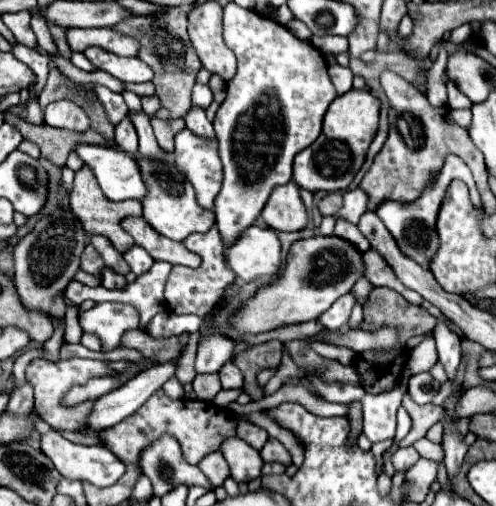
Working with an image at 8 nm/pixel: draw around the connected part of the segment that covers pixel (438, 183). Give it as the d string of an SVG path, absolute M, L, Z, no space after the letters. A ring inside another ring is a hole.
M446 155L444 159L444 165L442 165L442 171L434 177L434 183L430 183L430 187L426 187L426 191L416 199L416 201L410 201L410 203L394 203L394 201L386 201L386 203L380 203L380 207L376 209L378 217L384 221L384 225L388 227L388 231L394 235L396 243L400 245L400 249L412 257L416 263L420 263L422 267L428 267L428 259L434 255L434 251L438 249L438 235L436 235L436 215L438 215L438 209L440 209L440 203L444 199L444 193L446 193L446 187L452 179L462 179L468 189L470 189L470 197L472 197L472 203L478 207L480 203L480 195L478 195L478 189L474 187L474 177L470 175L470 169L466 167L466 163L462 163L462 159L458 159L458 155Z

